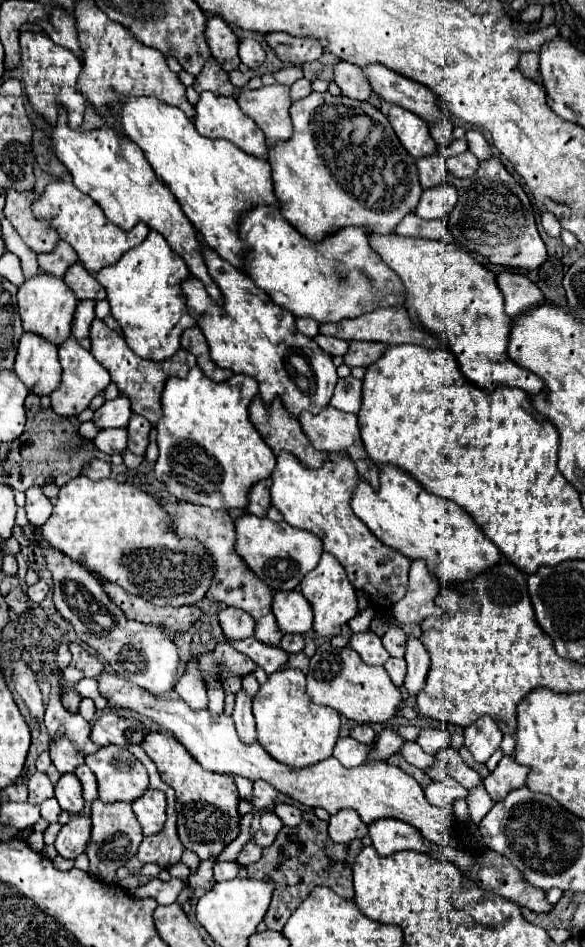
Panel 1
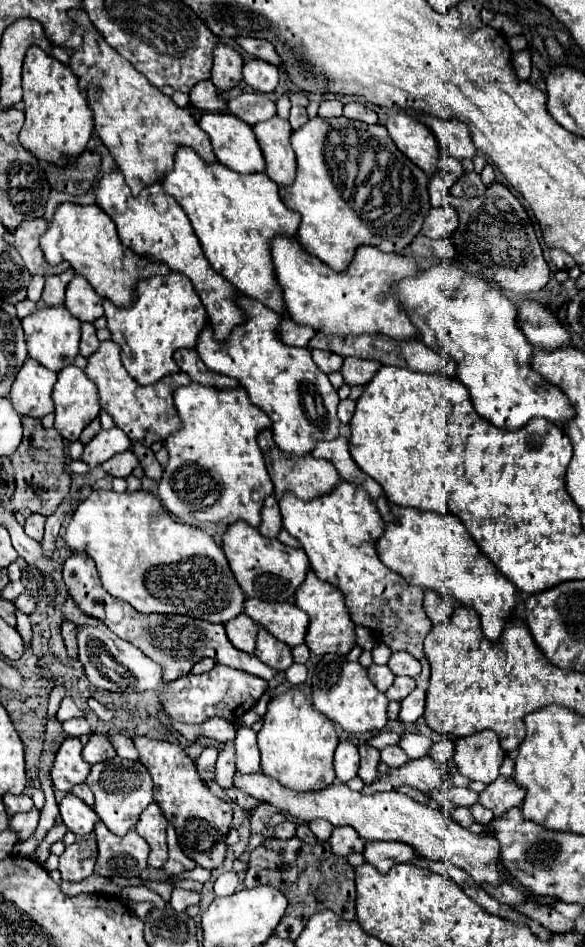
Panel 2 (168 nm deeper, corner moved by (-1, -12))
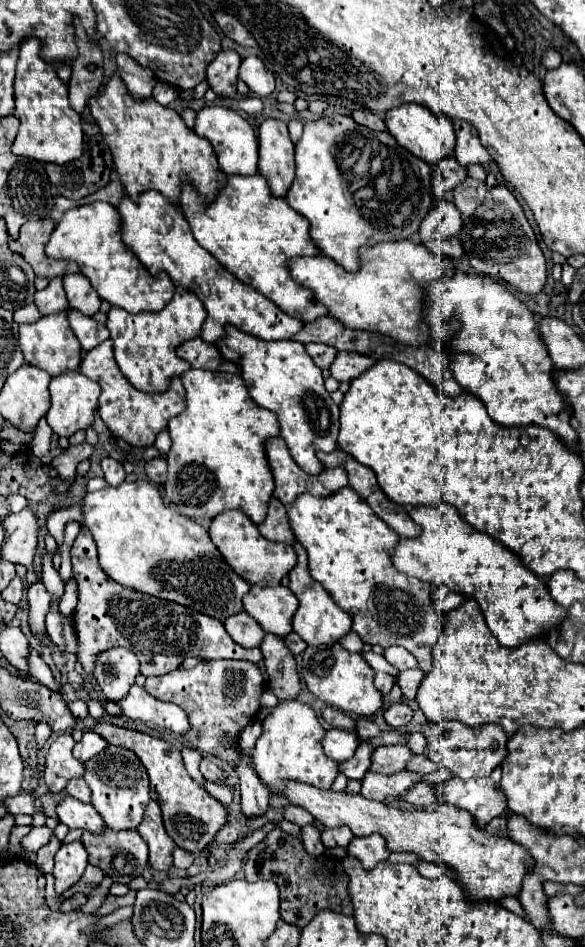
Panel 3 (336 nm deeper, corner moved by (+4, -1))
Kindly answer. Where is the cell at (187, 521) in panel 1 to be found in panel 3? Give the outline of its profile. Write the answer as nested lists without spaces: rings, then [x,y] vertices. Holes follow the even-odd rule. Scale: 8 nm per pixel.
[[[265,633],[259,649],[263,653],[265,669],[269,673],[269,689],[273,689],[279,699],[297,697],[301,685],[295,671],[295,659],[283,639],[273,633]]]

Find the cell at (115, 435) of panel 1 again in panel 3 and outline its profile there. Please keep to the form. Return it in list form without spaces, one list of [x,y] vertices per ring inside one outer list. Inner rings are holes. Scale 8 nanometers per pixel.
[[[105,457],[101,461],[101,467],[103,467],[103,477],[107,479],[109,485],[115,487],[115,485],[119,485],[119,483],[125,481],[125,469],[123,469],[123,465],[119,461],[115,461],[113,457]]]

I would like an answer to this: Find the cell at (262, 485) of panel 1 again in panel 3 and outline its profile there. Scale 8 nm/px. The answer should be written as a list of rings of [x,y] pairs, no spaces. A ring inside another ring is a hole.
[[[271,497],[269,501],[269,511],[265,521],[259,525],[259,531],[263,537],[269,537],[271,541],[285,541],[293,543],[293,531],[287,523],[287,511],[281,501]]]

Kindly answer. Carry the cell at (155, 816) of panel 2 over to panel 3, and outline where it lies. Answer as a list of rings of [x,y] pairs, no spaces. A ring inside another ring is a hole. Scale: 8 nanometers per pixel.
[[[155,799],[149,801],[149,805],[145,809],[145,817],[143,817],[141,825],[137,825],[137,831],[149,845],[149,865],[157,871],[167,871],[173,865],[171,851],[175,849],[175,843],[163,827],[161,807]]]

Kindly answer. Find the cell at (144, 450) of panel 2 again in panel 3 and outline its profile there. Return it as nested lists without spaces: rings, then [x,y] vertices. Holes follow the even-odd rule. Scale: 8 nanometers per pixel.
[[[163,457],[151,459],[145,463],[145,473],[153,483],[165,483],[167,477],[167,461]]]

